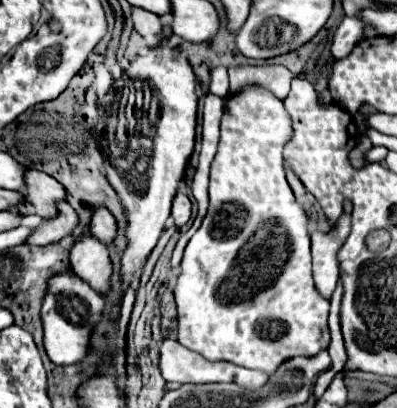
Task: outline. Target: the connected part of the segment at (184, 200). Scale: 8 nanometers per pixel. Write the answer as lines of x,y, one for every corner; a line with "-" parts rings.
178,193
178,195
174,197
174,207
172,207
172,217
174,217
176,225
178,225
178,227
186,225
188,219
190,219
190,215
192,215
192,203
190,203
188,195

